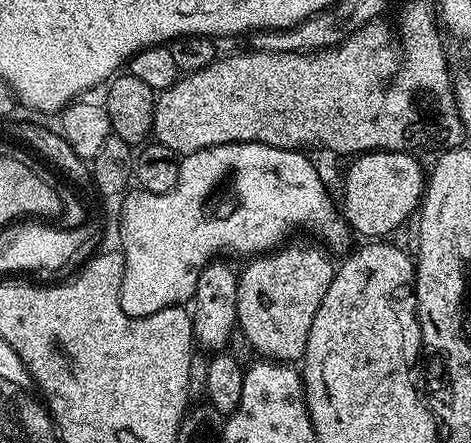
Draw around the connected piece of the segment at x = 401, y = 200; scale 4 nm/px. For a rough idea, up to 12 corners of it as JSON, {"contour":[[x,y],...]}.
{"contour":[[364,151],[344,173],[342,216],[384,239],[422,204],[411,152]]}

